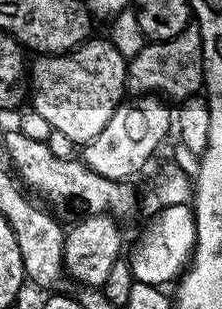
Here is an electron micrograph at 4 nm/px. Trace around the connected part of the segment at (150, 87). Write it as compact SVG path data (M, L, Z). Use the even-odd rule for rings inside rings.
M190 21L179 33L179 37L171 37L158 43L149 41L137 56L128 60L128 90L133 93L156 93L169 101L180 101L198 94L205 82L205 58L203 57L203 37L201 25Z

